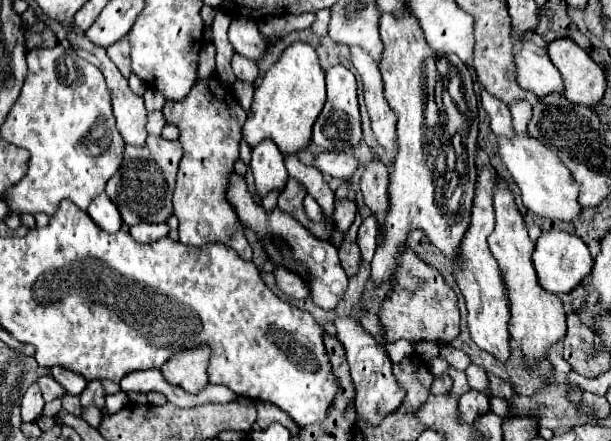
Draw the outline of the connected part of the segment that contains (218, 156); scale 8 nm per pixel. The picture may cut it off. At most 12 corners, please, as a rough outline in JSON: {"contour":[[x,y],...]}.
{"contour":[[216,76],[166,122],[184,148],[174,192],[180,242],[220,242],[252,262],[226,202],[246,112]]}

